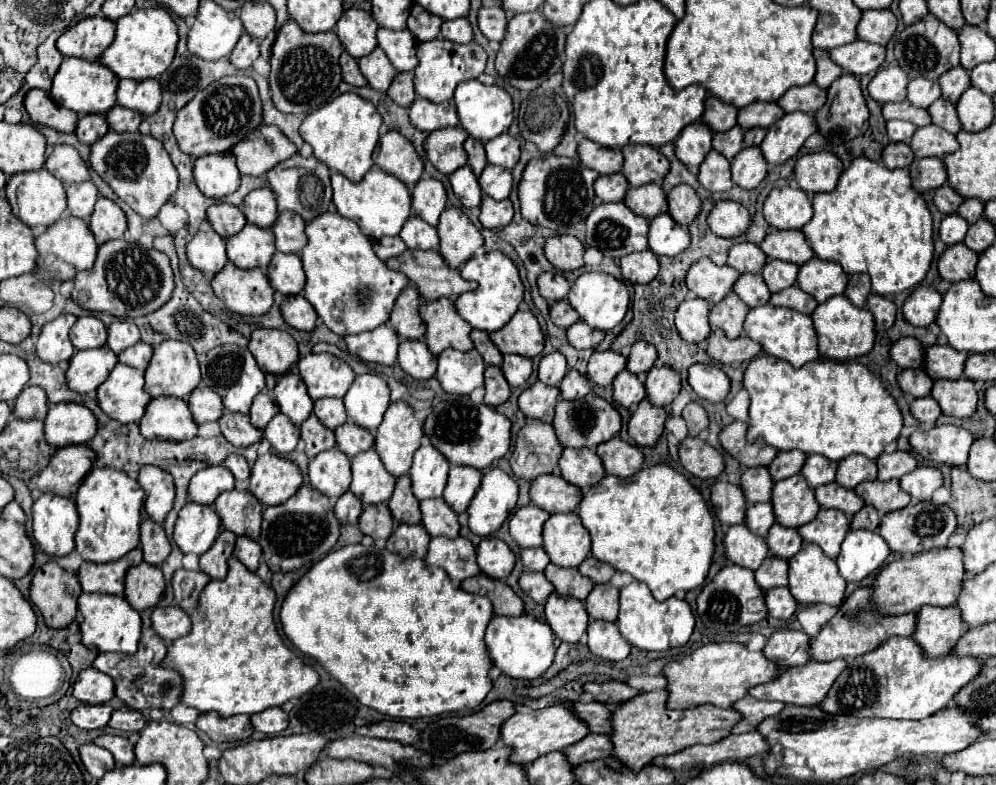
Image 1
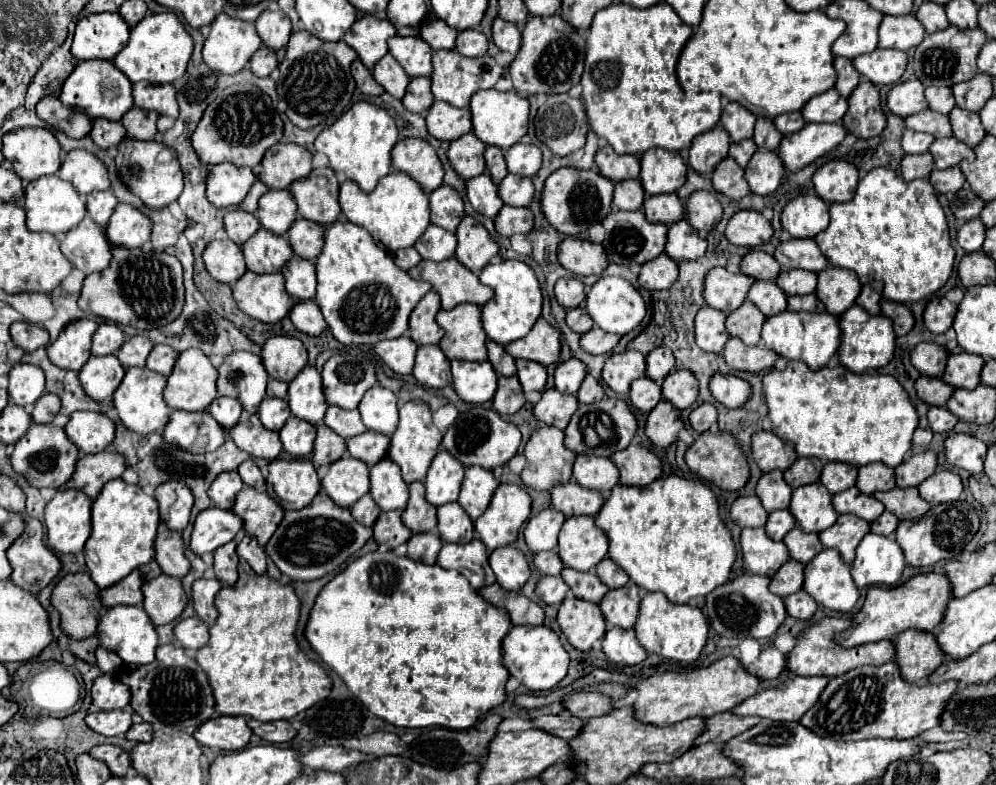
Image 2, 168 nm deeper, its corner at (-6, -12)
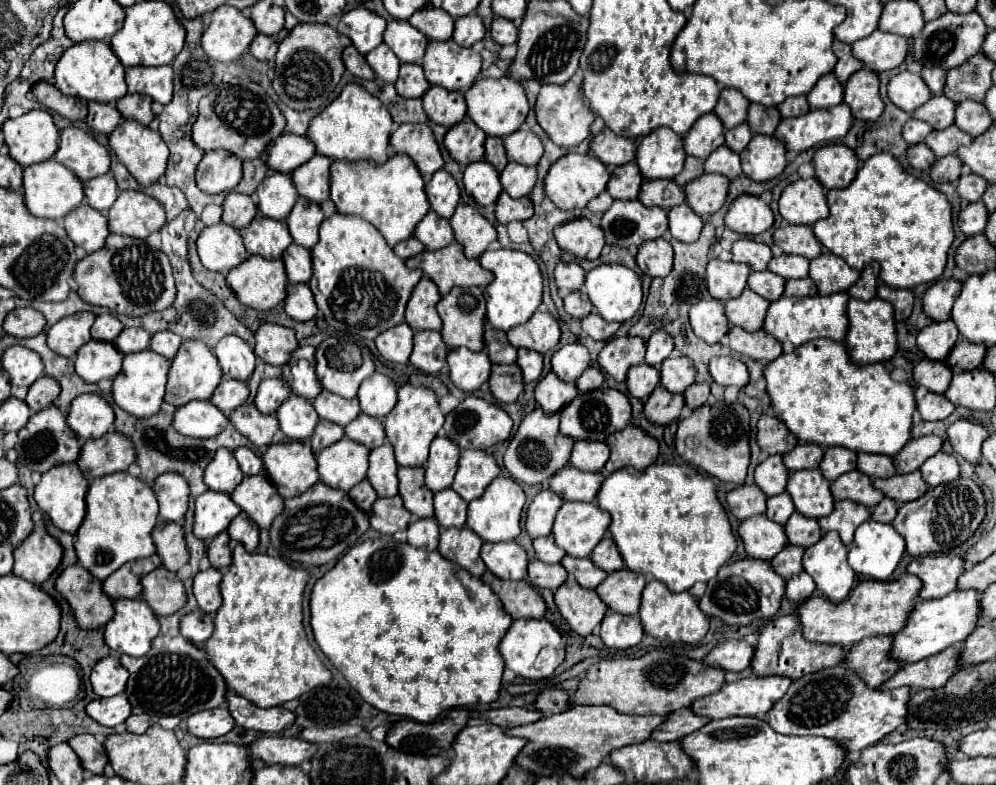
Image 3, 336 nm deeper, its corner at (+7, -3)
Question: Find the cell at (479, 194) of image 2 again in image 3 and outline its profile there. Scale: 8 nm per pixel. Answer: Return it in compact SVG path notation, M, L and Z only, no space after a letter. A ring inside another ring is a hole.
M484 160L472 162L464 170L464 190L474 196L480 206L494 204L502 192L498 172Z

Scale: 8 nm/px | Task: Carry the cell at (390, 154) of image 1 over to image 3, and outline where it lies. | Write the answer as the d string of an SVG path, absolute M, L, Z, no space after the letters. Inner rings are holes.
M402 124L396 132L392 132L390 146L398 154L410 156L424 176L432 176L444 164L432 130L426 124Z

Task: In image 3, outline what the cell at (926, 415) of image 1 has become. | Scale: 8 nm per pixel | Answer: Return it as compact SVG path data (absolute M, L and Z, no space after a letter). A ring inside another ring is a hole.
M928 392L920 402L918 402L918 412L922 414L924 420L942 420L950 416L954 410L954 404L950 404L942 394Z

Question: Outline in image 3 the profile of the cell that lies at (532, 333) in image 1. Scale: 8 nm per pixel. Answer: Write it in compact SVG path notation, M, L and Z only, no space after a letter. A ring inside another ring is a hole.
M536 312L526 324L510 328L506 336L514 348L530 348L546 354L560 340L560 324L550 312Z

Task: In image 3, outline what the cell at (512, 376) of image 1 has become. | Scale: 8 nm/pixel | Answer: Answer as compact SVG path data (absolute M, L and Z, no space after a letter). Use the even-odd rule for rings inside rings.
M520 348L516 364L522 370L524 382L534 382L542 372L542 354L538 354L534 350L528 350L528 348Z

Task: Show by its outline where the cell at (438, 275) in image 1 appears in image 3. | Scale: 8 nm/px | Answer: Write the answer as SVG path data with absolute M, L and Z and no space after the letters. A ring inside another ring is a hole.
M456 242L434 252L424 250L416 258L420 260L418 268L438 286L442 296L454 286L486 288L494 278L478 264L478 260L468 260Z

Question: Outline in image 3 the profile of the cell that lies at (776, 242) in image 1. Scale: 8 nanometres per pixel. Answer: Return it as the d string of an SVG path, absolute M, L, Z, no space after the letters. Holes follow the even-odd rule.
M782 226L774 230L774 244L780 246L784 254L800 254L808 260L822 252L822 246L810 226Z

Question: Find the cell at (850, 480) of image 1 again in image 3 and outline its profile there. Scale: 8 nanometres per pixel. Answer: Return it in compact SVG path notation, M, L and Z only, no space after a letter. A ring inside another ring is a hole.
M858 452L856 464L858 464L856 468L858 468L860 472L864 472L870 480L876 480L876 478L890 478L890 476L896 474L894 464L892 464L892 456Z

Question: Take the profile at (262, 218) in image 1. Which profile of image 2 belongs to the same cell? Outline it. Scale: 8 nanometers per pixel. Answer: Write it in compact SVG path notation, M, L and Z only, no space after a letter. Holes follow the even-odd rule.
M271 189L259 199L259 209L255 215L265 229L285 235L297 219L297 203L289 189Z

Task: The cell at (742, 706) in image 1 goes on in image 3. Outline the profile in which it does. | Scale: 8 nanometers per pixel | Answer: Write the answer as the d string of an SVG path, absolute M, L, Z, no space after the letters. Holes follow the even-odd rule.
M682 708L678 712L672 712L662 726L658 726L652 734L654 740L658 742L672 742L672 740L682 740L682 736L688 736L696 728L702 728L706 722L704 716L698 716L692 708Z

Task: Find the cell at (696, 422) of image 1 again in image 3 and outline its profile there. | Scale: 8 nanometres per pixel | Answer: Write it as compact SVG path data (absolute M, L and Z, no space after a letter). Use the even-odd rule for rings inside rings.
M692 384L692 386L686 388L686 392L684 392L686 408L692 412L692 410L704 406L708 394L710 394L710 386L708 386L708 384Z

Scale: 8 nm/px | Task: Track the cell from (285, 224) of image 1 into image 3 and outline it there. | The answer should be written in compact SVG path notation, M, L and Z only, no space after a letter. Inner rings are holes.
M298 198L296 206L286 218L286 224L294 242L310 250L318 242L318 226L322 220L324 216L318 204Z

